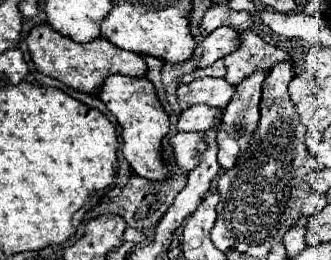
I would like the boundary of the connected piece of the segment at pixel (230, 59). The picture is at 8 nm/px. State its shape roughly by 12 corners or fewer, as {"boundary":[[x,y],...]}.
{"boundary":[[253,30],[241,34],[241,48],[225,56],[229,84],[255,70],[271,70],[293,56],[267,44]]}

